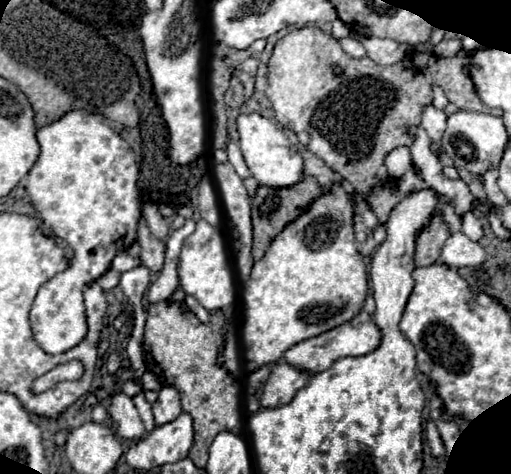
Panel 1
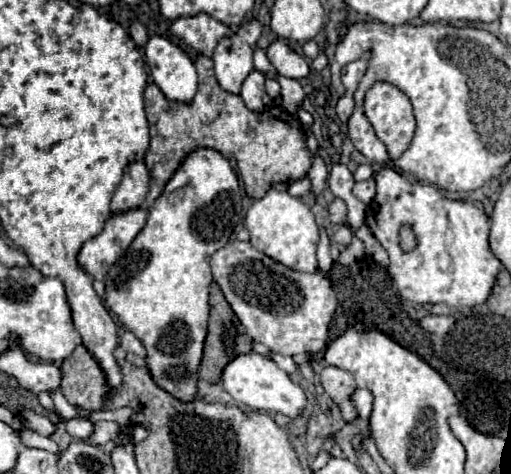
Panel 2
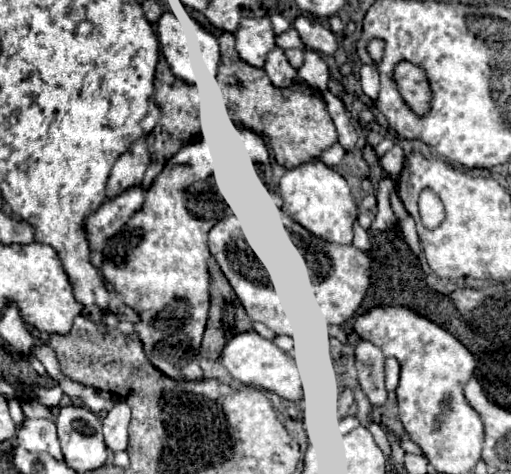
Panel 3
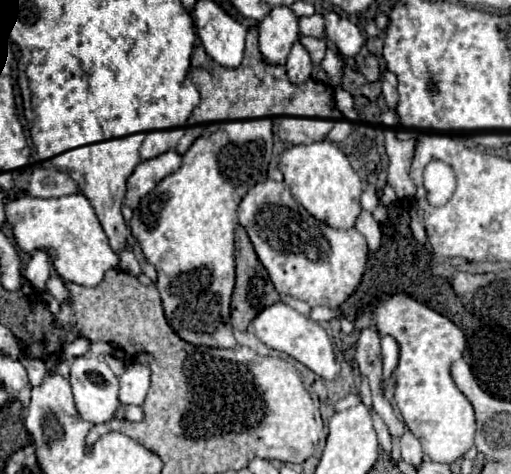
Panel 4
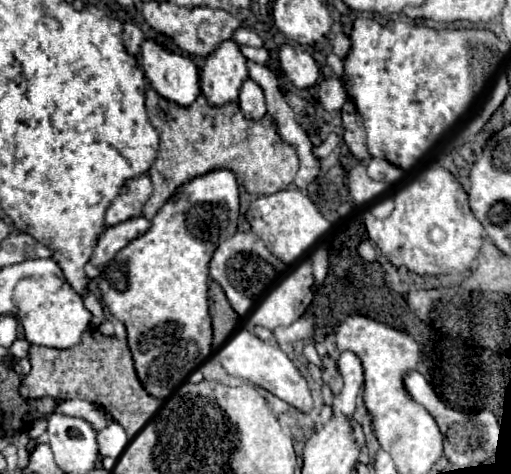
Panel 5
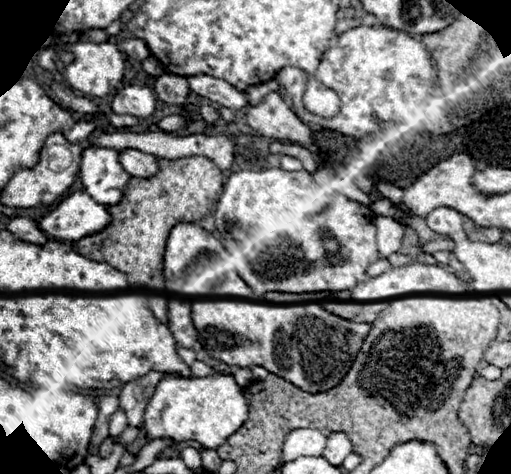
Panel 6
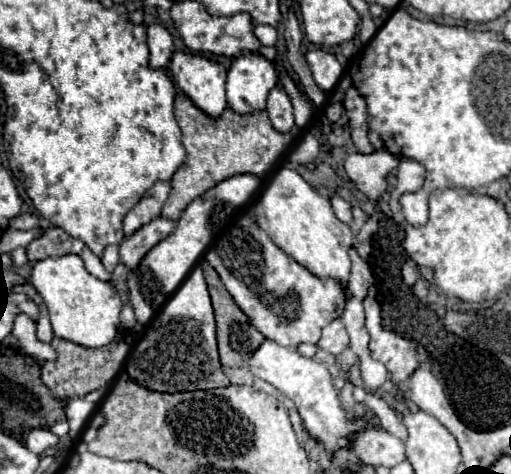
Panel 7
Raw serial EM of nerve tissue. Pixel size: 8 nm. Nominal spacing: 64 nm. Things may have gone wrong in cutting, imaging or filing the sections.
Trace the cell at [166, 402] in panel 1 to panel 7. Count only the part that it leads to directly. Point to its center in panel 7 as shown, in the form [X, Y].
[280, 110]

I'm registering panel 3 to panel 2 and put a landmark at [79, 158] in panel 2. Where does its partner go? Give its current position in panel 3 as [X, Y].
[85, 127]

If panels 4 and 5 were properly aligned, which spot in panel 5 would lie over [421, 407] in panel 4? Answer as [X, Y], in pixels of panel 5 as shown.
[387, 421]

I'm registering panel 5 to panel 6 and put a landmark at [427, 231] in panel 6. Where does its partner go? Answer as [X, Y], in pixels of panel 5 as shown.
[333, 360]

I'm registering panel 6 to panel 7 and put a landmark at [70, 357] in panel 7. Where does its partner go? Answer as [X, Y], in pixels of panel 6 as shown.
[241, 449]

